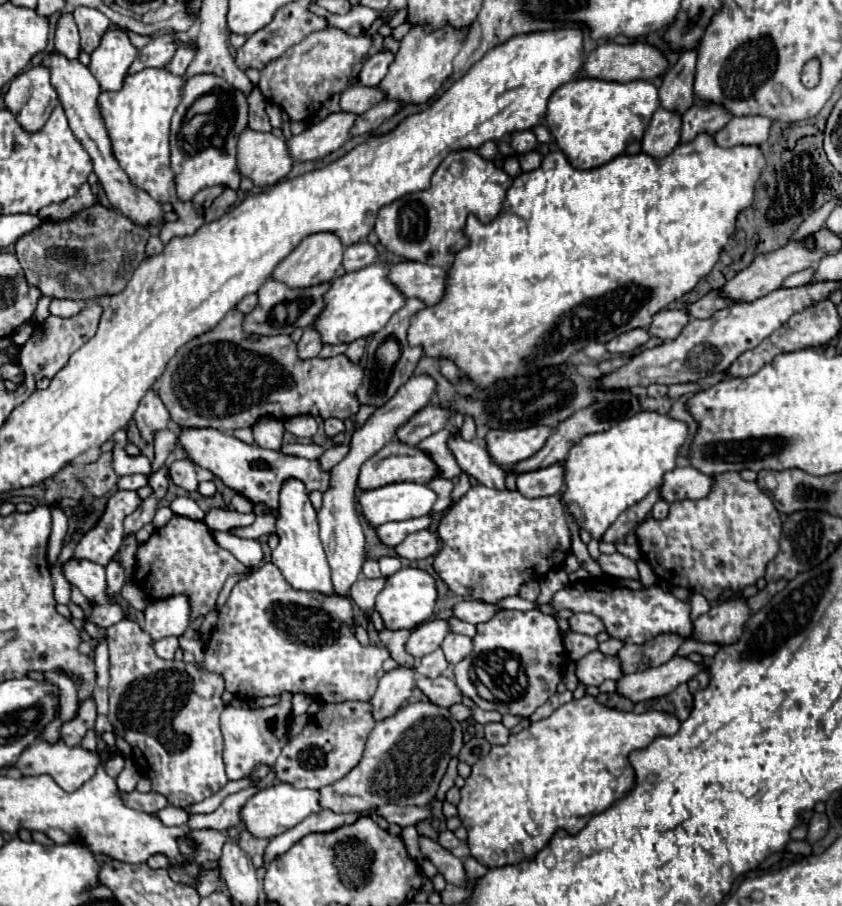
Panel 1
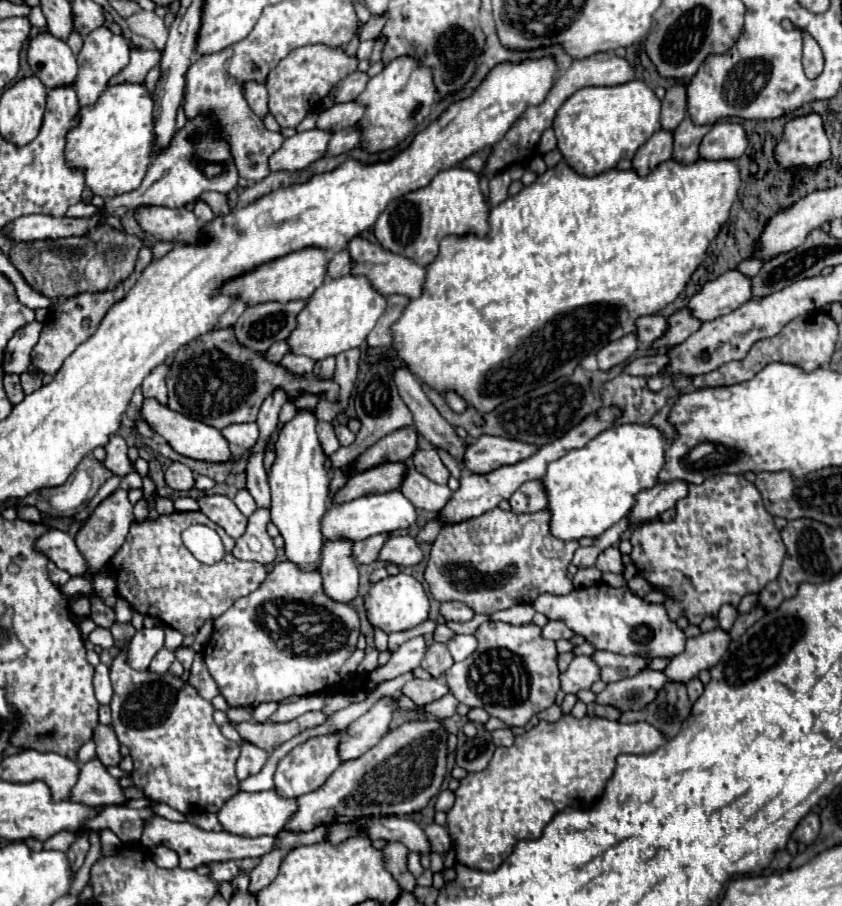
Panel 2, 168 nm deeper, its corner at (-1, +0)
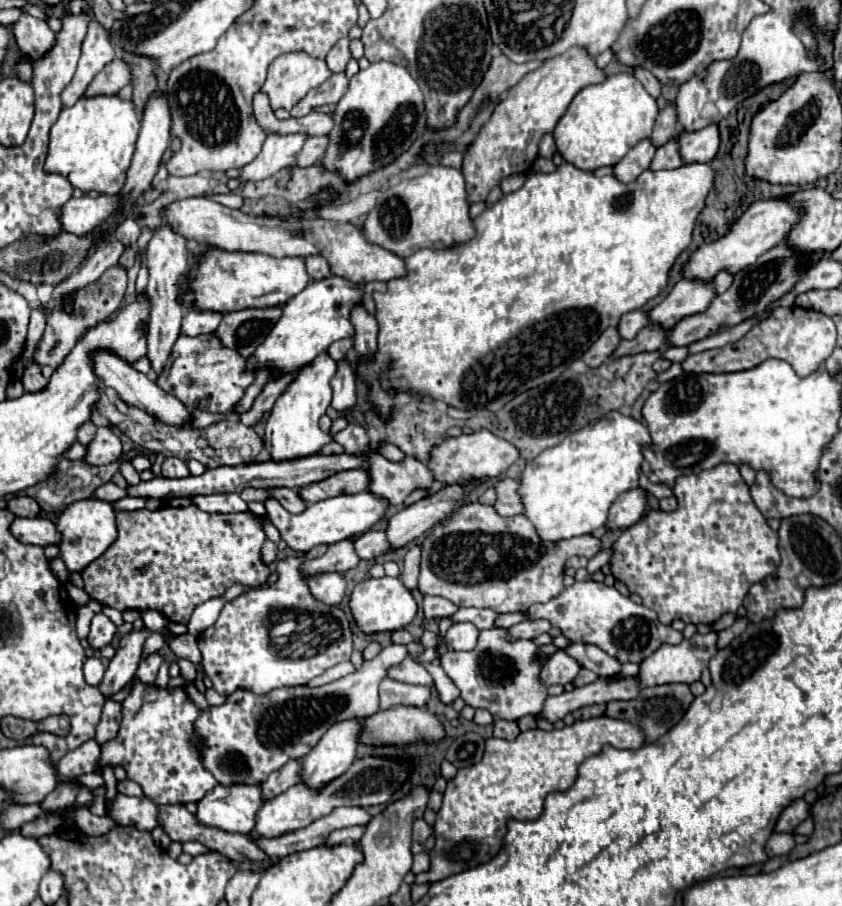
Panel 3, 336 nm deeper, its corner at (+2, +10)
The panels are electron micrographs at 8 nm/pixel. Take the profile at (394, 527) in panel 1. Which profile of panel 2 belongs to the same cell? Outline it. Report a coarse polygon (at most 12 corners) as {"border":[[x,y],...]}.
{"border":[[376,534],[352,548],[358,564],[372,564],[390,534]]}

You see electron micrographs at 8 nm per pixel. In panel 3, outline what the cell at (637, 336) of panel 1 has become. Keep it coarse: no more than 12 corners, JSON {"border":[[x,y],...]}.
{"border":[[617,328],[605,330],[583,354],[591,368],[601,366],[619,346]]}

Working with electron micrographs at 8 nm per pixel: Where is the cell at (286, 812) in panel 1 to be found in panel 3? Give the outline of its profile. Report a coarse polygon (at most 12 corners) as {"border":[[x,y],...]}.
{"border":[[215,786],[197,802],[203,826],[249,834],[261,786]]}

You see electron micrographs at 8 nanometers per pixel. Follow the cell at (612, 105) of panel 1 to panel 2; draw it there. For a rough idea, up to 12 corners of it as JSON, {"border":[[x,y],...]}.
{"border":[[642,80],[580,88],[552,128],[568,166],[596,176],[660,128]]}

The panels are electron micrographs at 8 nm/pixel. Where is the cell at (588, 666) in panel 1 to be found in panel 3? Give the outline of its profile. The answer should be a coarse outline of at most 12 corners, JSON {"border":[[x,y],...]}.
{"border":[[557,650],[545,670],[541,682],[569,684],[581,666]]}

